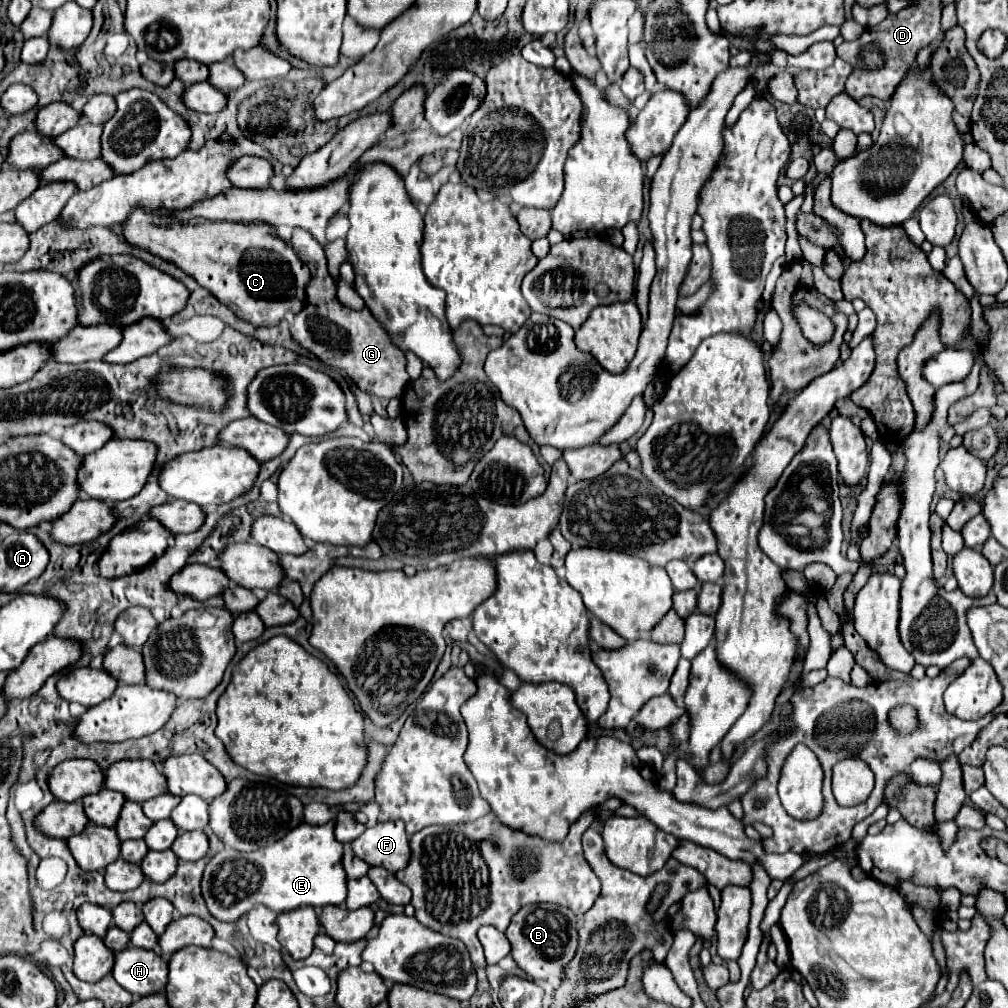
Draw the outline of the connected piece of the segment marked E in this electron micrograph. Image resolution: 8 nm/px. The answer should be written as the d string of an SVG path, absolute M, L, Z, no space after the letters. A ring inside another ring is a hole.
M301 822L291 834L279 842L255 852L237 852L225 848L217 852L203 870L201 894L207 910L221 922L237 922L255 904L263 904L275 912L289 912L301 906L343 904L347 896L347 876L339 858L343 844L333 836L333 822L311 826Z

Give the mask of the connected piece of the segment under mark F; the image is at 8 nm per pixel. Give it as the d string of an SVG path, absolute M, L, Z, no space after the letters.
M399 820L383 822L367 828L359 838L351 842L355 856L369 866L381 866L389 872L403 870L409 862L409 838L405 826Z

